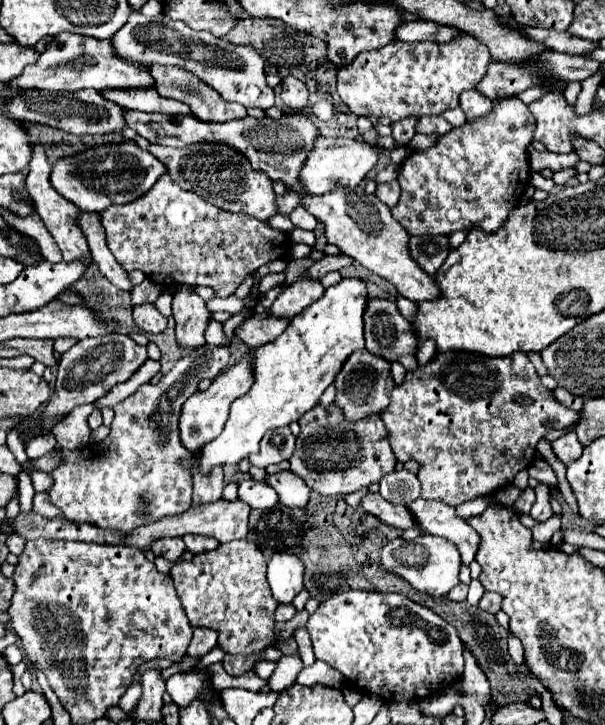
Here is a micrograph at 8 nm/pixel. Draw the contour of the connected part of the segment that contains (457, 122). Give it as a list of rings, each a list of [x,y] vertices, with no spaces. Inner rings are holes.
[[[456,107],[456,109],[448,109],[448,111],[444,111],[442,115],[444,115],[444,119],[446,119],[452,127],[460,127],[460,125],[464,125],[464,123],[466,123],[464,111],[462,111],[460,107]]]

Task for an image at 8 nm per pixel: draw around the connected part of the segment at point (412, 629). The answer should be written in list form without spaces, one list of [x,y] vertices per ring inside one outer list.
[[[378,591],[338,593],[320,603],[316,613],[310,615],[306,627],[312,637],[316,659],[338,669],[350,687],[356,687],[362,693],[374,693],[384,701],[422,701],[434,691],[456,683],[464,671],[464,645],[456,629],[432,609],[410,601],[406,595]]]

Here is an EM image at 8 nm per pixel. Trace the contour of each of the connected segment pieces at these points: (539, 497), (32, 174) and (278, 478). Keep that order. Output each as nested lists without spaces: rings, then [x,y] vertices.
[[[546,485],[536,487],[536,503],[530,511],[530,517],[536,521],[546,521],[552,517],[552,505],[550,505],[550,489]]]
[[[34,145],[34,155],[30,161],[30,171],[28,171],[28,179],[26,179],[26,187],[30,191],[30,197],[36,205],[36,213],[40,215],[42,223],[46,225],[46,229],[50,231],[50,235],[54,237],[56,245],[60,247],[64,261],[80,261],[80,257],[90,257],[88,245],[84,241],[84,235],[80,231],[80,227],[76,225],[76,215],[80,213],[80,209],[76,209],[76,205],[72,205],[68,199],[60,197],[60,193],[56,193],[48,181],[52,167],[46,161],[44,149],[40,145]]]
[[[278,471],[274,475],[266,475],[264,483],[268,483],[276,493],[278,501],[284,507],[306,507],[310,499],[310,489],[296,477],[292,471]]]

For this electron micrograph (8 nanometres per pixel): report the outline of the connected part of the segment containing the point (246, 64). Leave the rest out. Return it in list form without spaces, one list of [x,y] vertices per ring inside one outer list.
[[[134,11],[128,23],[112,37],[114,49],[128,59],[140,61],[144,65],[178,65],[196,73],[202,81],[212,85],[224,101],[234,101],[248,107],[268,109],[274,105],[274,91],[266,83],[266,61],[252,45],[234,45],[208,31],[194,31],[182,21],[174,21],[168,15],[156,19],[144,17]]]

